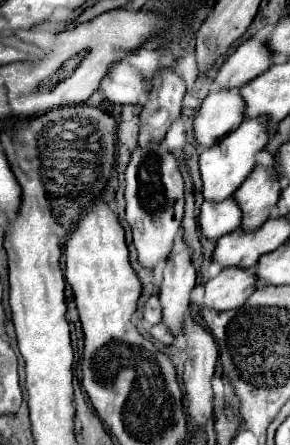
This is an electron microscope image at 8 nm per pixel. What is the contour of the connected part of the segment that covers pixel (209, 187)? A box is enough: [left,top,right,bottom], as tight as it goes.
[199,117,269,201]

